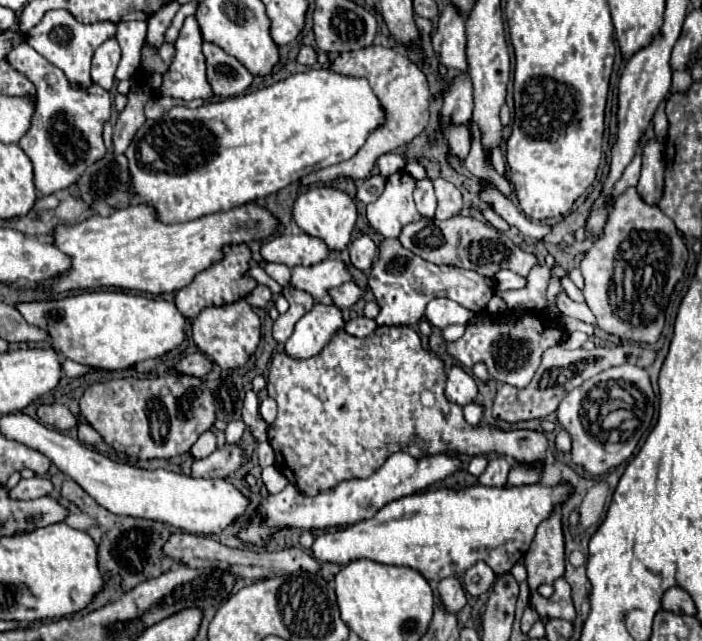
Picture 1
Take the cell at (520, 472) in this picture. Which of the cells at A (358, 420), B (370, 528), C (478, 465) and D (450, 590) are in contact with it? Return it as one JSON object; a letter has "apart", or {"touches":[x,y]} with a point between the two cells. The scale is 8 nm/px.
{"A":{"touches":[528,463]},"B":{"touches":[523,484]},"C":"apart","D":"apart"}

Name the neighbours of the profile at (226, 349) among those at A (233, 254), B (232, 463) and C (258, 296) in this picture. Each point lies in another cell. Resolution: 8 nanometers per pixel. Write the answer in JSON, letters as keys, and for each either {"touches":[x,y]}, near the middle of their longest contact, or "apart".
{"A":{"touches":[217,305]},"B":"apart","C":{"touches":[250,304]}}

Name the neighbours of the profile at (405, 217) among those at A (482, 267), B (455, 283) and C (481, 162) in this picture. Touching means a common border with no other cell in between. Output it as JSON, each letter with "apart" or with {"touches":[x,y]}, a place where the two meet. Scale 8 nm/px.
{"A":{"touches":[407,224]},"B":{"touches":[389,237]},"C":"apart"}

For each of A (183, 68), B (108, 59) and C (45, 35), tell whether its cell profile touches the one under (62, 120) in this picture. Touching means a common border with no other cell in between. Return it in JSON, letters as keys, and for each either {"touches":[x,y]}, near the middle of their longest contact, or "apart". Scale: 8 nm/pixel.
{"A":"apart","B":{"touches":[103,88]},"C":{"touches":[57,67]}}

